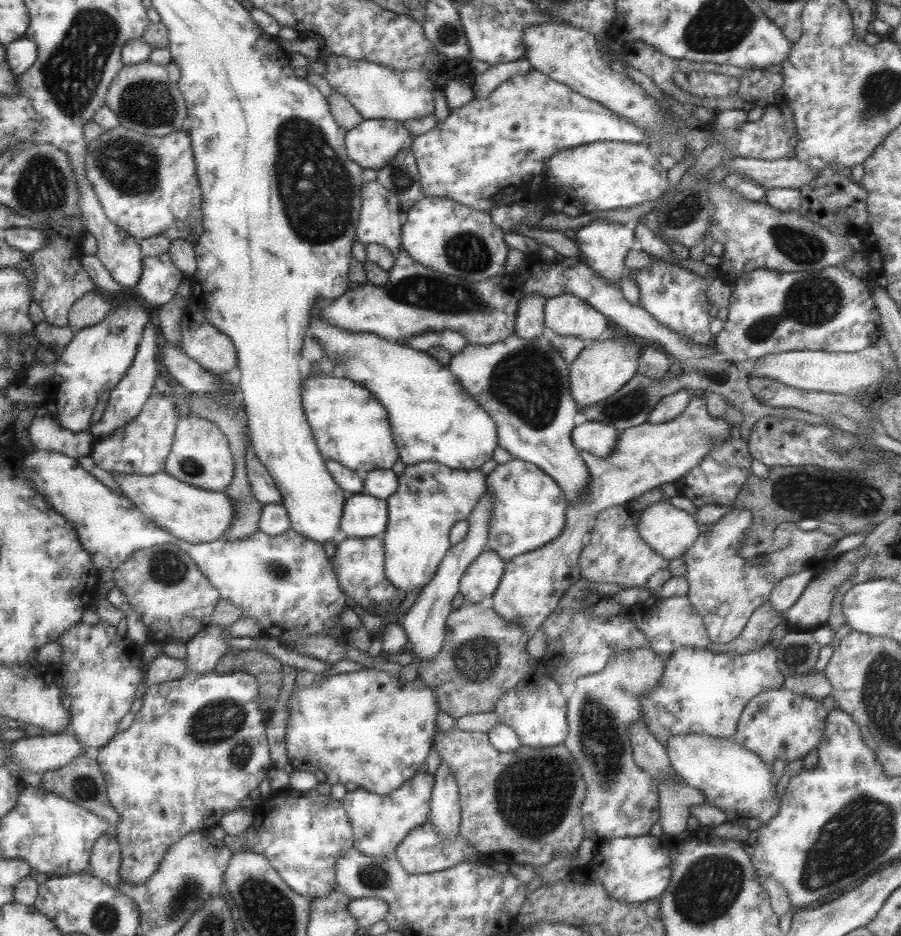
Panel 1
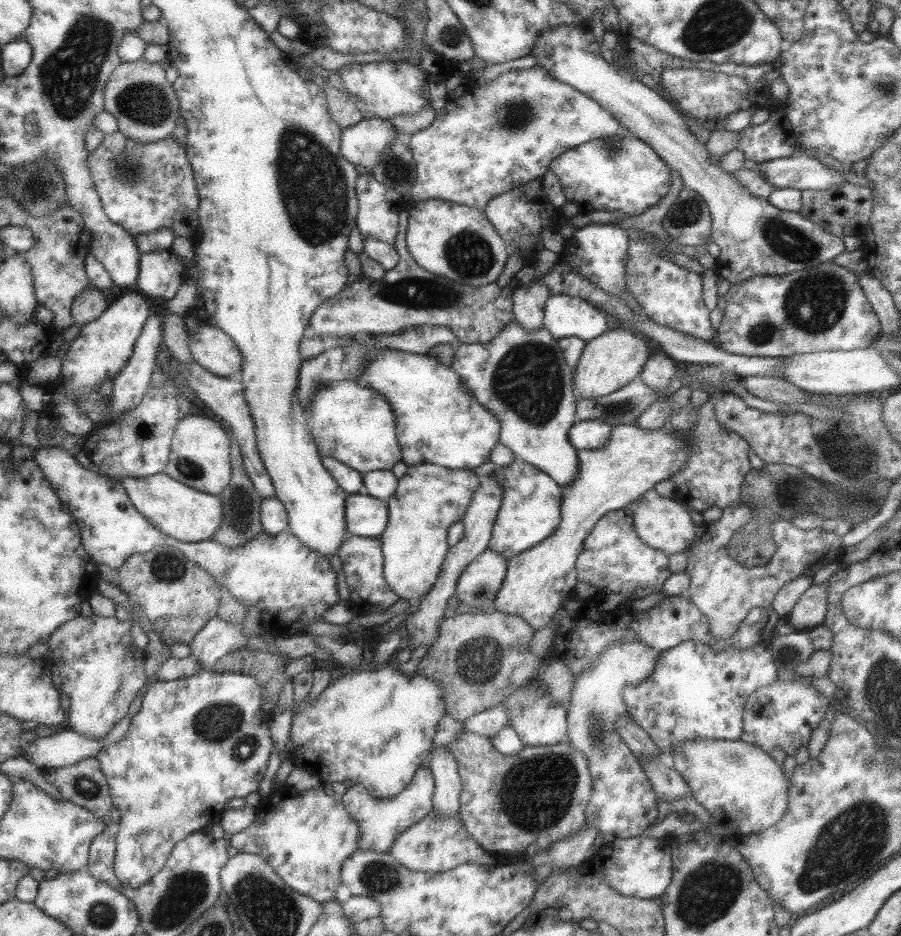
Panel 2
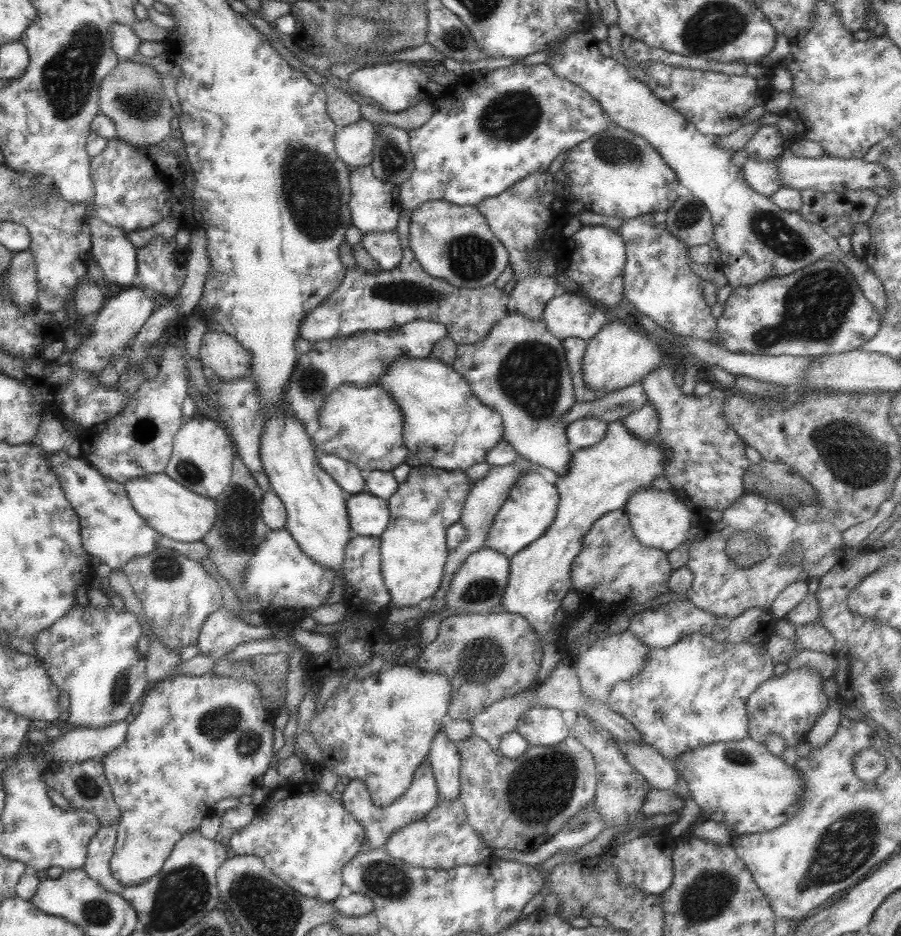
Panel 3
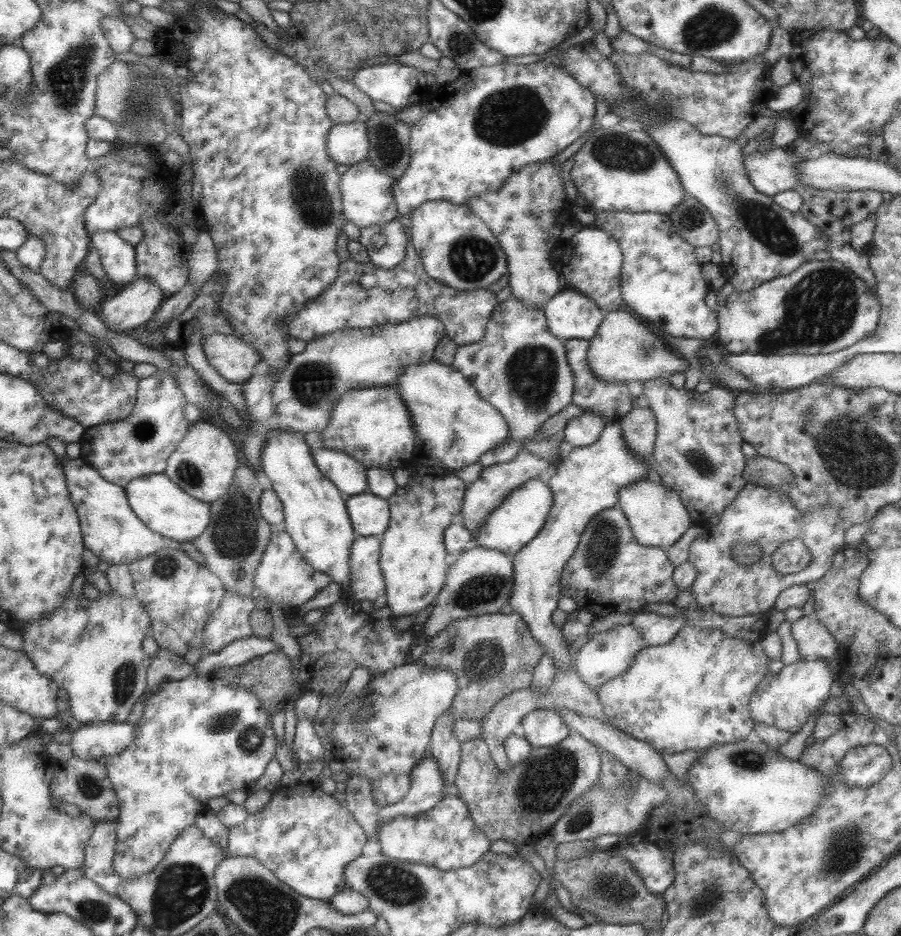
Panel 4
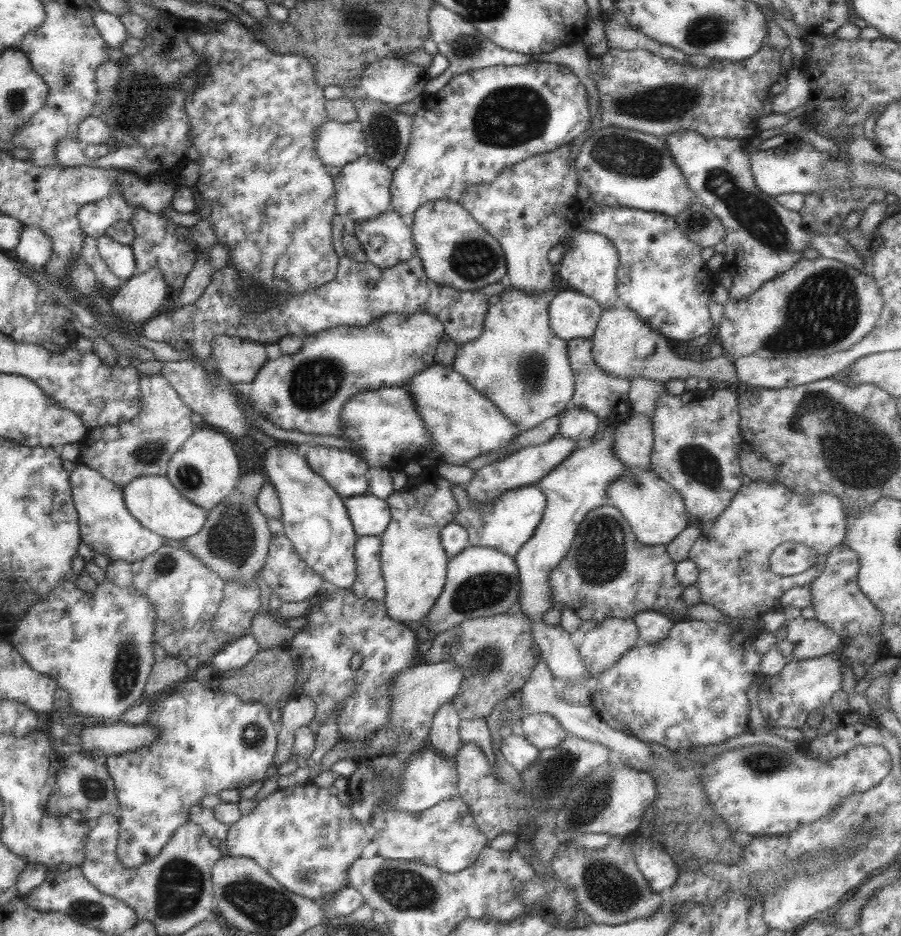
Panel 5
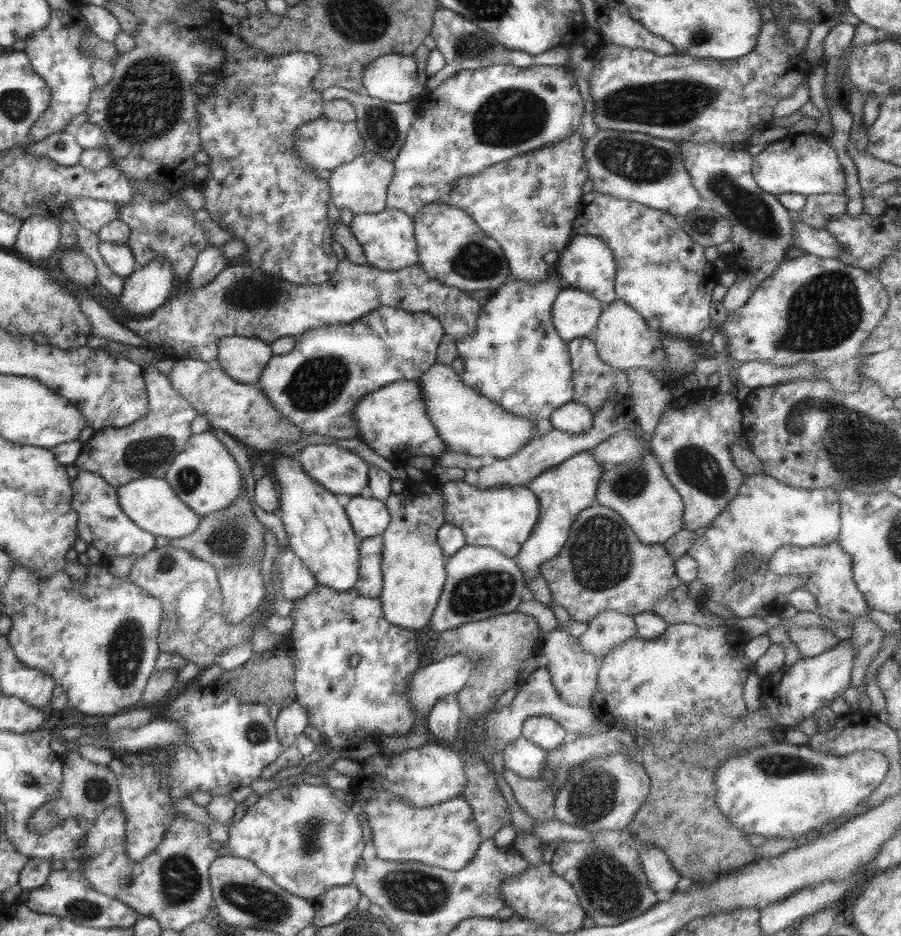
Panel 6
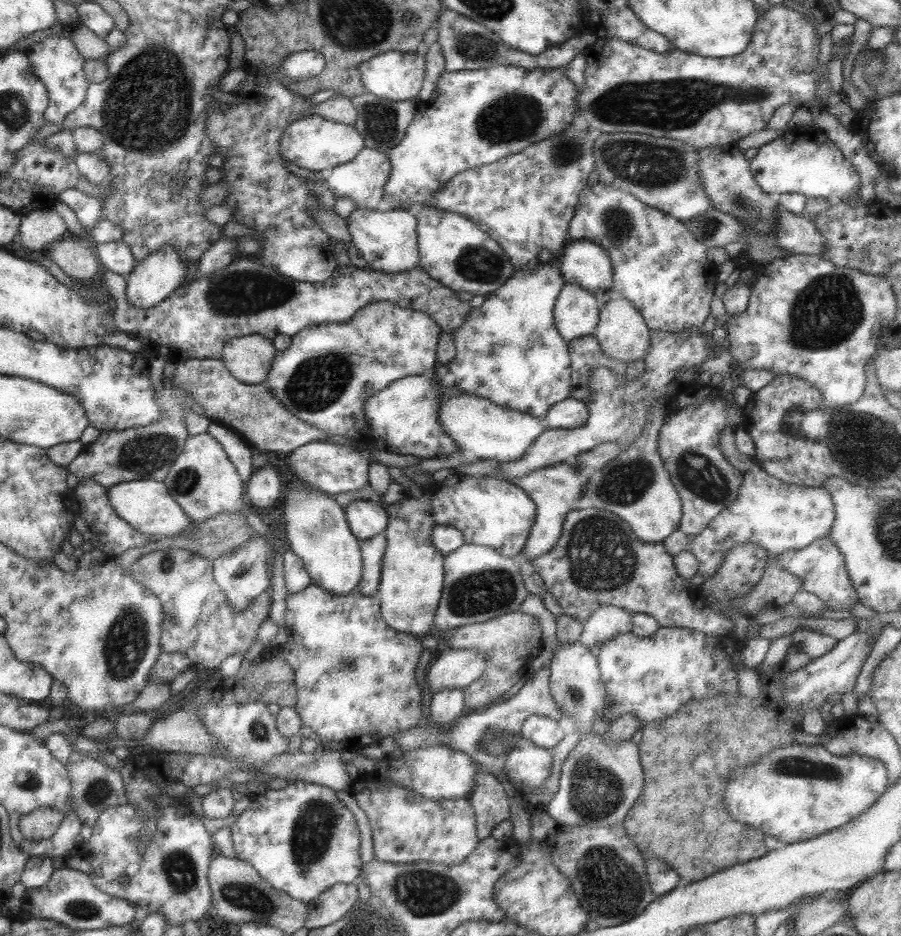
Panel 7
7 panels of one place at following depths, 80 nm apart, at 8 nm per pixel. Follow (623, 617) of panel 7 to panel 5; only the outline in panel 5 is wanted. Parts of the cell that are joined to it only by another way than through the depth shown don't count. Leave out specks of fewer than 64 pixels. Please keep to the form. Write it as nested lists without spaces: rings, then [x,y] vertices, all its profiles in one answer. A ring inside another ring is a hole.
[[[611,617],[585,632],[578,655],[593,681],[639,643],[638,630],[632,619]]]

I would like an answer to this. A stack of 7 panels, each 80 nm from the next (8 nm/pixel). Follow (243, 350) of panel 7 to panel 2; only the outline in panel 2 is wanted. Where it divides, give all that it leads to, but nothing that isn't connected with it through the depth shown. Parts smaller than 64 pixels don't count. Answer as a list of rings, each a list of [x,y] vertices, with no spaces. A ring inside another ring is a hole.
[[[199,323],[197,330],[187,338],[191,360],[215,376],[228,377],[241,366],[237,347],[218,328]]]

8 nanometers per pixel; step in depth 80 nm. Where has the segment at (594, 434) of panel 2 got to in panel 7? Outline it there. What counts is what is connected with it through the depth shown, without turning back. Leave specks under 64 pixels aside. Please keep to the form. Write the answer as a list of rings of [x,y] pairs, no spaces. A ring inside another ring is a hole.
[[[567,398],[547,410],[544,420],[549,429],[579,428],[587,420],[588,408],[584,402]]]

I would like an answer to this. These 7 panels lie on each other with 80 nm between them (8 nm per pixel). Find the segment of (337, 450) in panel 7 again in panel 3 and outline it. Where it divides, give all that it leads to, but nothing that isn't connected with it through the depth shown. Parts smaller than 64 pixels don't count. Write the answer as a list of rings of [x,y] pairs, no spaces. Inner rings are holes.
[[[322,453],[317,458],[319,466],[330,476],[330,478],[343,489],[346,496],[363,492],[364,472],[360,471],[350,461],[343,460],[342,457]]]

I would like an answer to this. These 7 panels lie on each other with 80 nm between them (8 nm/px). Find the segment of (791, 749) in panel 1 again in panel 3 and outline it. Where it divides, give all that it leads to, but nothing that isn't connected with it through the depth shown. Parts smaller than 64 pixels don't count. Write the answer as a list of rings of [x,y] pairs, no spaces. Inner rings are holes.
[[[806,665],[788,670],[781,676],[768,678],[765,683],[759,684],[745,700],[745,711],[749,721],[747,737],[763,743],[763,736],[774,734],[785,743],[785,748],[796,747],[805,740],[806,732],[828,706],[829,700],[821,690],[821,681],[821,677],[815,671],[807,669]]]

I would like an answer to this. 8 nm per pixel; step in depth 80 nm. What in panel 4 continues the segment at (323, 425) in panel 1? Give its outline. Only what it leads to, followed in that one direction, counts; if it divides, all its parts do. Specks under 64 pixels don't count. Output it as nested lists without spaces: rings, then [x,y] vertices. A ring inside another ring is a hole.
[[[392,386],[344,392],[331,407],[329,420],[320,434],[324,448],[344,452],[366,469],[380,468],[391,472],[410,465],[411,458],[415,457],[414,425]]]

